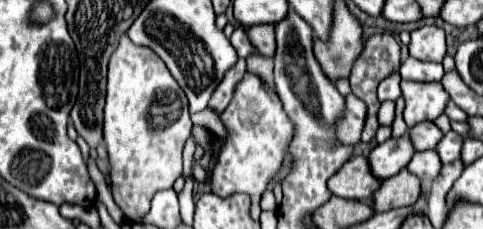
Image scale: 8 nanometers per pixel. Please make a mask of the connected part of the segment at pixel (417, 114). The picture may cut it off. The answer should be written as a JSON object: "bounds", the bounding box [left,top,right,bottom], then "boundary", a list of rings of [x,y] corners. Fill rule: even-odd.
{"bounds":[402,80,450,128],"boundary":[[[402,80],[402,96],[406,98],[404,108],[404,120],[408,128],[416,126],[424,120],[436,120],[450,96],[444,92],[444,86],[440,82],[406,82]]]}

